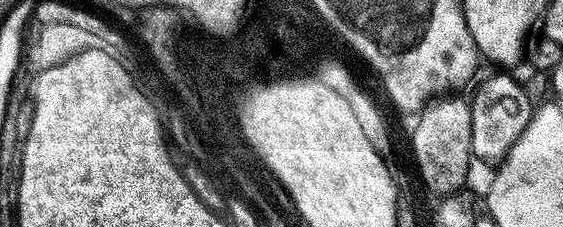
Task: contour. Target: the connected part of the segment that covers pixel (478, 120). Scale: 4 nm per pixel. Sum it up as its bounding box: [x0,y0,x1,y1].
[471,72,533,164]

